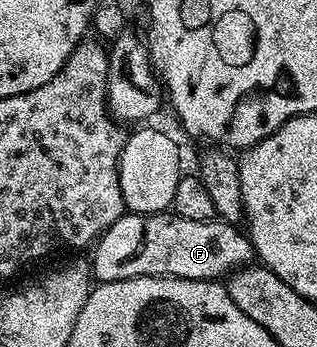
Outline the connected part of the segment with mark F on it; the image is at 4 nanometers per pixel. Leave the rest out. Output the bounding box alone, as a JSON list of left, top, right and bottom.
[93,213,256,283]

